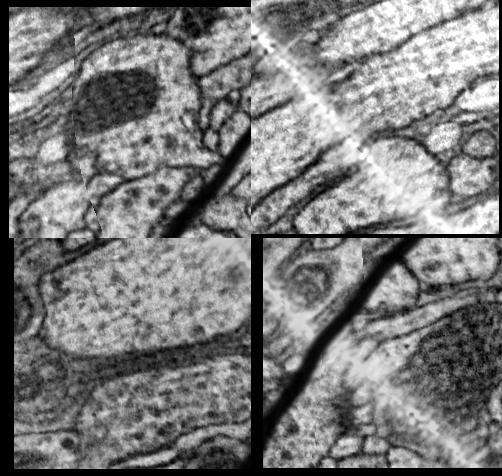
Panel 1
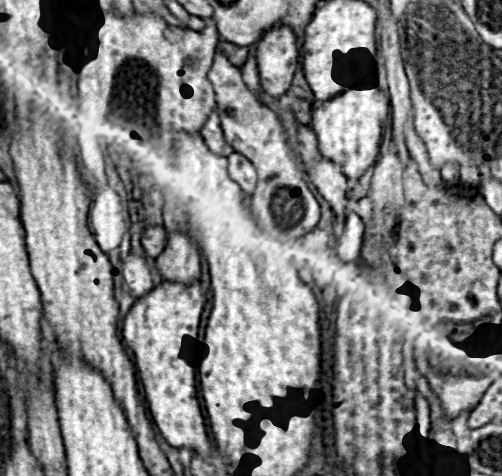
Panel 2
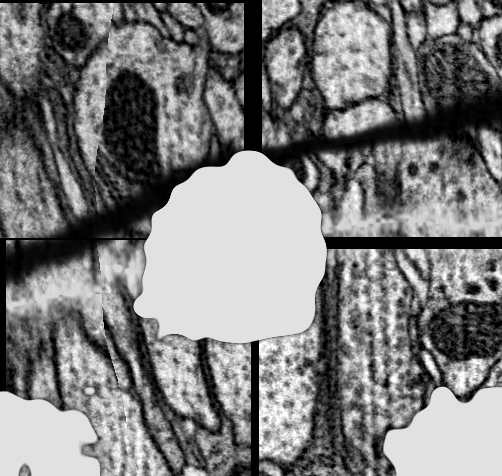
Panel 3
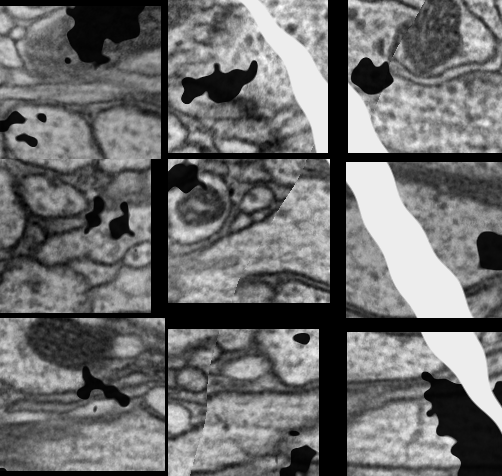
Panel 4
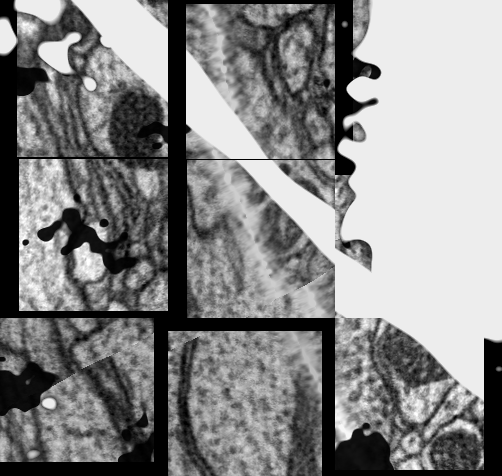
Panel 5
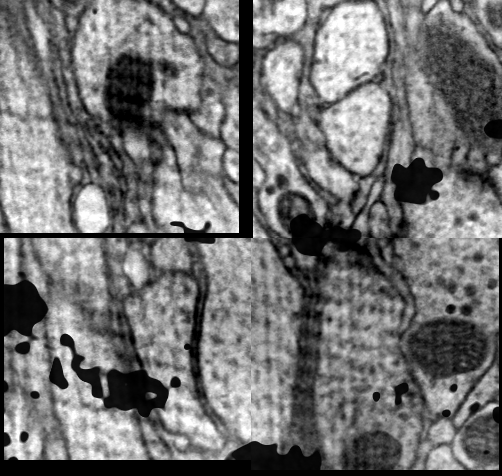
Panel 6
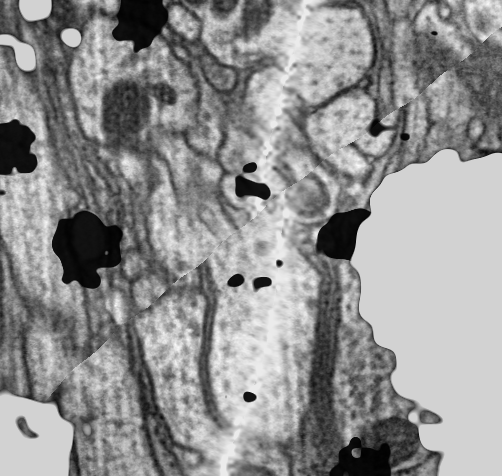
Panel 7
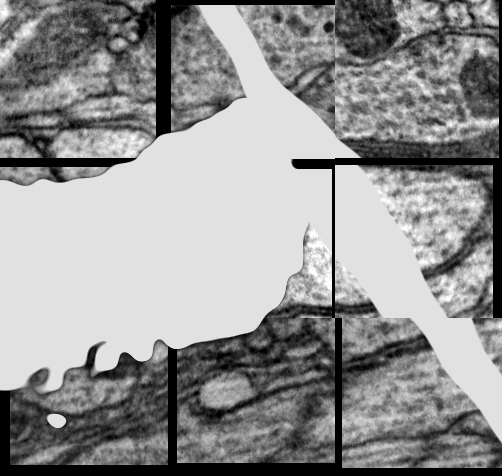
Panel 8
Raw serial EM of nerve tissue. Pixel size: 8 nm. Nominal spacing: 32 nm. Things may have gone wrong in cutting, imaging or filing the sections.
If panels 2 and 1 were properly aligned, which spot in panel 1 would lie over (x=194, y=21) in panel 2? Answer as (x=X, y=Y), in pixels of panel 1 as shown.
(x=212, y=139)

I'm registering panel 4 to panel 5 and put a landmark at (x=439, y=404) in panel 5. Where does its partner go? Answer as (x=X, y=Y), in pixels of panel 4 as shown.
(x=481, y=21)

